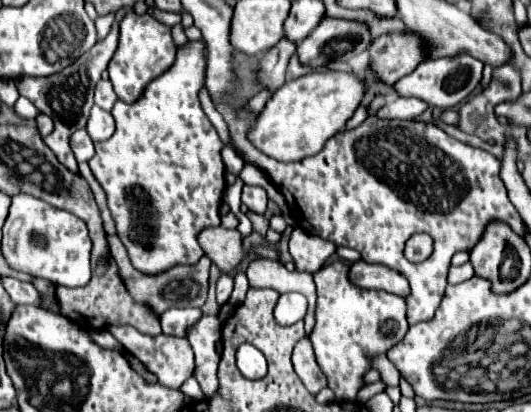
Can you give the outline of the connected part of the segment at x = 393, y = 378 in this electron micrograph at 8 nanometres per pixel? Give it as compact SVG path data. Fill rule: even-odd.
M379 356L379 360L375 360L375 370L381 372L381 380L387 384L387 386L399 386L399 370L395 368L395 364L387 358L387 356Z

